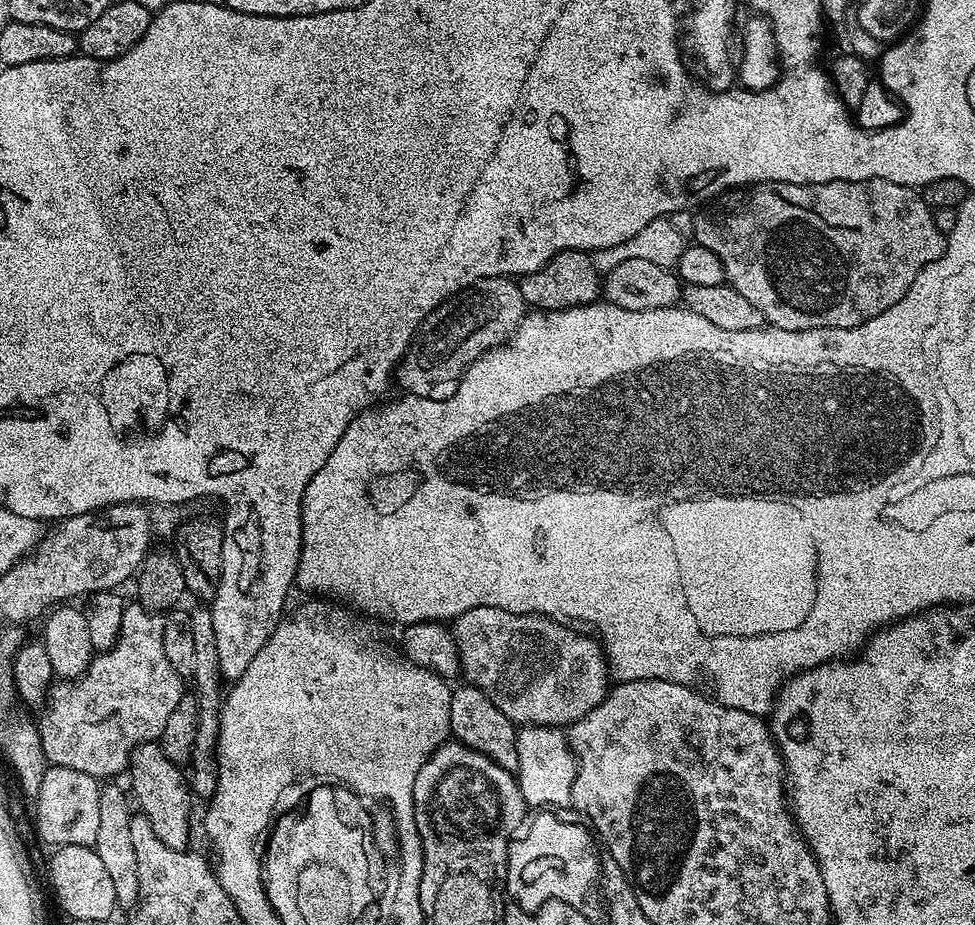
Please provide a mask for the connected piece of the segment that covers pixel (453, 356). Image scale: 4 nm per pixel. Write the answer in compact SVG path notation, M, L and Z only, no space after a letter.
M495 276L474 282L439 304L423 320L412 345L396 365L395 383L400 383L409 396L446 399L467 368L482 354L511 338L525 315L522 290L515 279Z

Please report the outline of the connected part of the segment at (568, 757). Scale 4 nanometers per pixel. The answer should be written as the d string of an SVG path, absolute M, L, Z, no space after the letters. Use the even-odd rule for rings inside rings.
M524 726L517 731L516 734L516 753L518 754L518 766L516 767L514 776L519 783L520 793L524 799L525 805L532 810L544 810L549 806L554 806L550 804L565 804L567 805L572 799L572 787L574 786L574 778L576 777L576 756L572 753L572 748L568 744L568 737L566 735L565 729L563 727L558 728L533 728L531 726Z

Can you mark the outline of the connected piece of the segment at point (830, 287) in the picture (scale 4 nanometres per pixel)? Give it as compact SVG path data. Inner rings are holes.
M835 180L821 184L787 184L786 182L762 181L761 184L746 184L720 193L711 202L705 203L695 213L691 235L695 243L706 246L718 254L724 267L727 283L731 284L746 302L752 303L756 309L762 310L765 321L771 327L782 330L814 330L815 328L853 328L894 306L906 290L910 290L910 282L926 265L942 258L948 245L945 232L935 224L935 211L923 198L923 195L911 184L886 182L885 180Z

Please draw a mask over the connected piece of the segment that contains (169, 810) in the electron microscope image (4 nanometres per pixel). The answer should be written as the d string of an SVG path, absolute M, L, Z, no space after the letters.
M153 742L151 744L140 744L138 745L134 751L132 751L132 759L130 761L130 773L132 772L132 792L131 795L134 797L136 795L136 800L140 803L139 811L146 817L146 819L150 822L150 826L154 826L154 834L158 834L158 838L165 846L170 846L170 850L178 850L179 852L185 851L189 847L188 839L192 836L192 804L194 805L194 797L190 791L189 785L186 783L186 776L182 773L181 765L173 763L170 758L163 753L163 750L160 748L159 743Z

